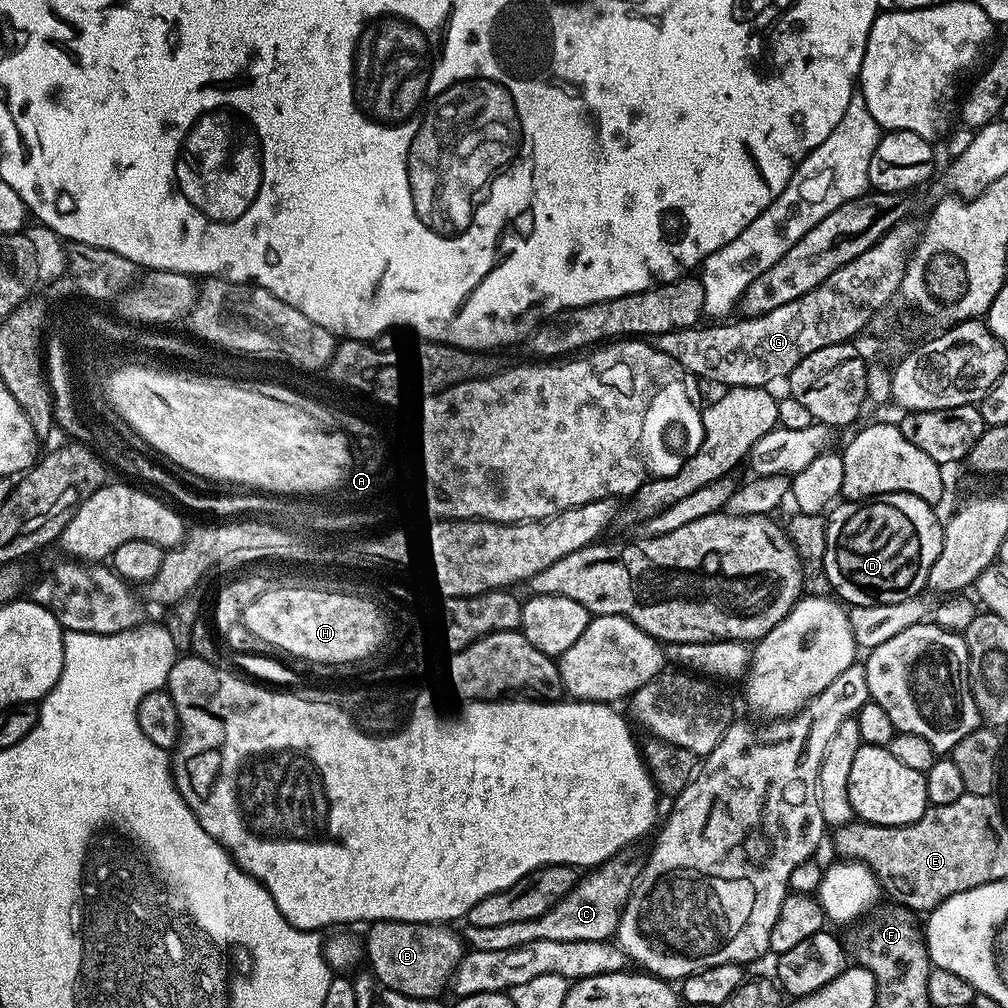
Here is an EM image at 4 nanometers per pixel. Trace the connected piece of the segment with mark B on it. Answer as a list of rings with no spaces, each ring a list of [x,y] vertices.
[[[377,920],[371,925],[372,928],[366,935],[366,960],[372,969],[371,975],[377,981],[381,980],[381,985],[390,990],[398,990],[407,996],[414,998],[436,998],[441,994],[443,988],[449,987],[450,981],[456,975],[456,968],[466,955],[466,944],[451,932],[451,927],[443,923],[438,924],[411,924],[401,920]]]

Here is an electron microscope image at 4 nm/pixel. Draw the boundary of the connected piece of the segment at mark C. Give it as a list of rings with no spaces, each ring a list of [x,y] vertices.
[[[627,855],[611,856],[605,864],[581,875],[576,885],[546,914],[526,918],[526,922],[506,922],[506,926],[469,927],[466,940],[475,950],[510,950],[526,946],[526,942],[608,942],[616,935],[616,928],[624,916],[624,907],[638,879],[637,869],[628,868]]]

